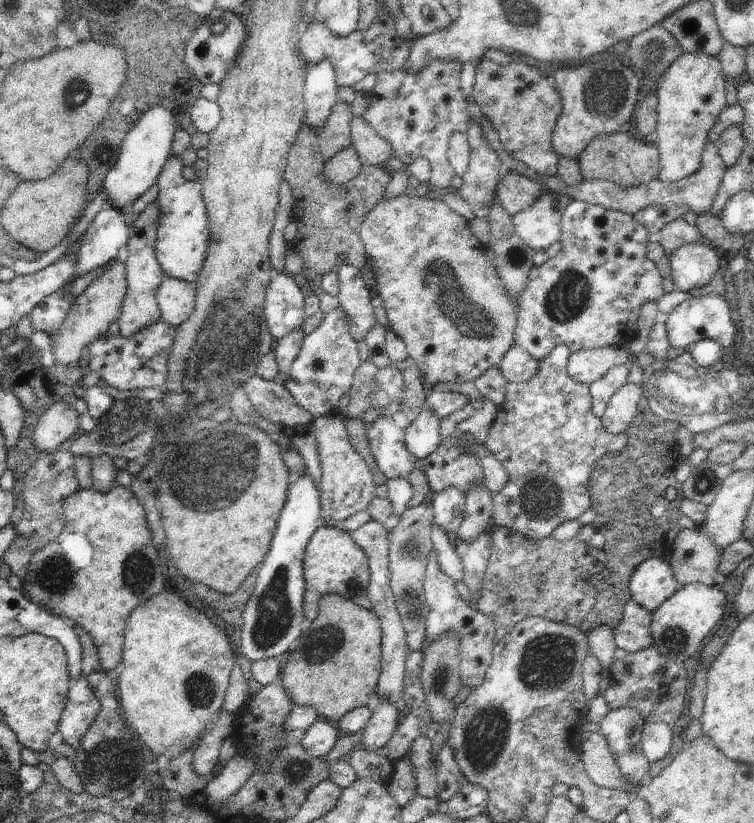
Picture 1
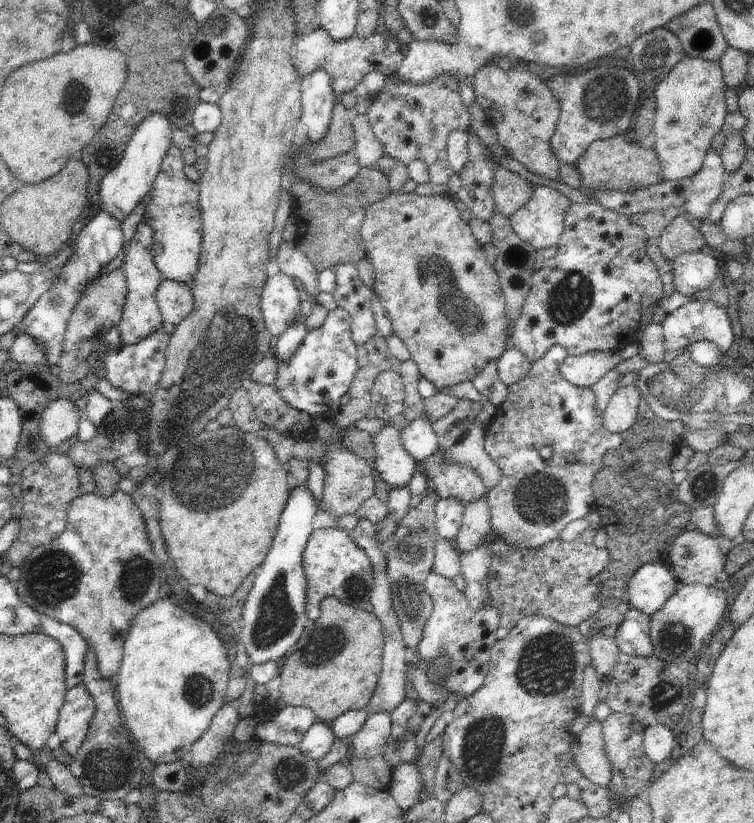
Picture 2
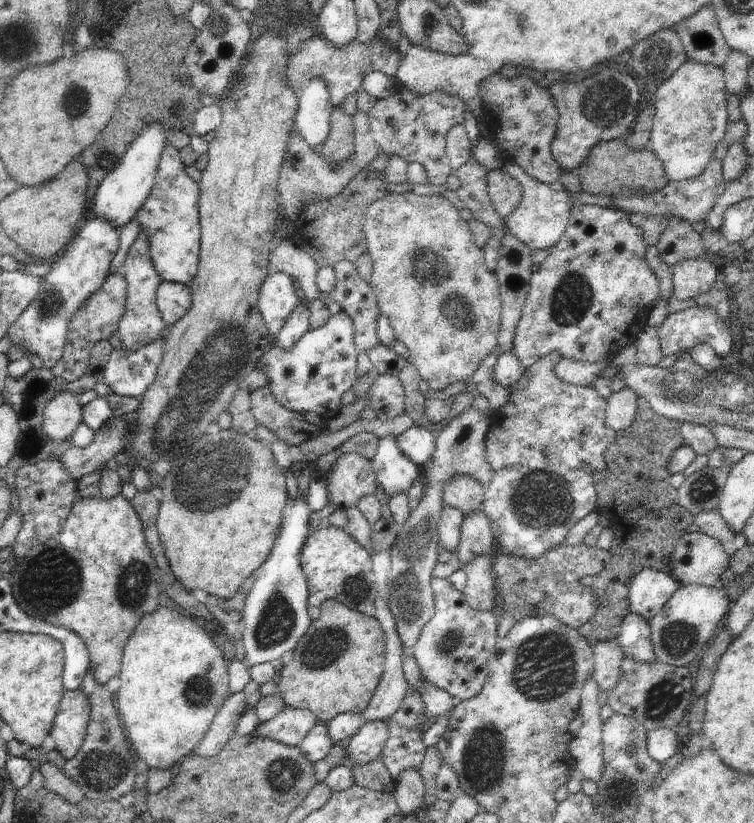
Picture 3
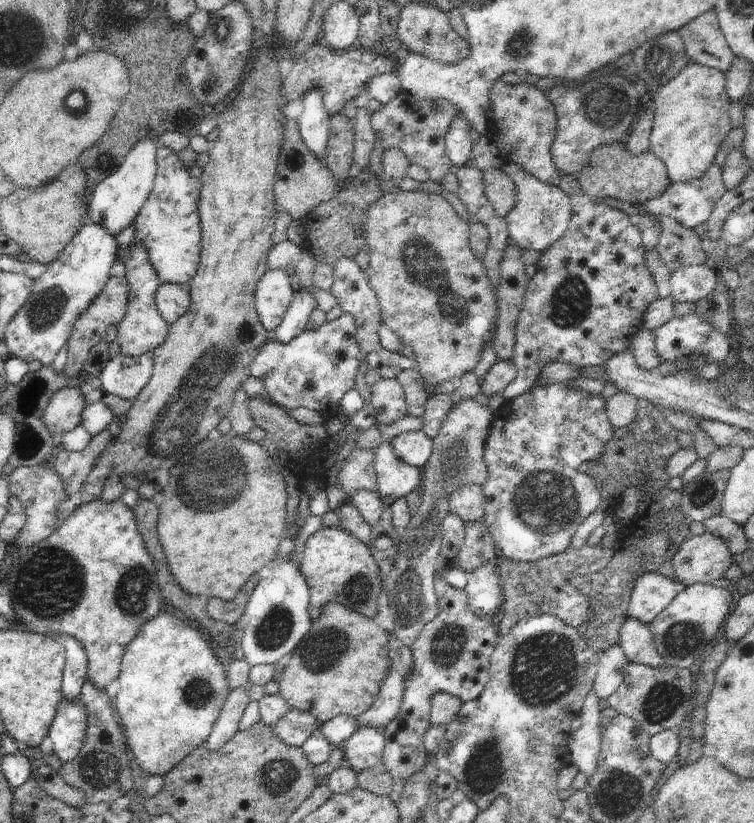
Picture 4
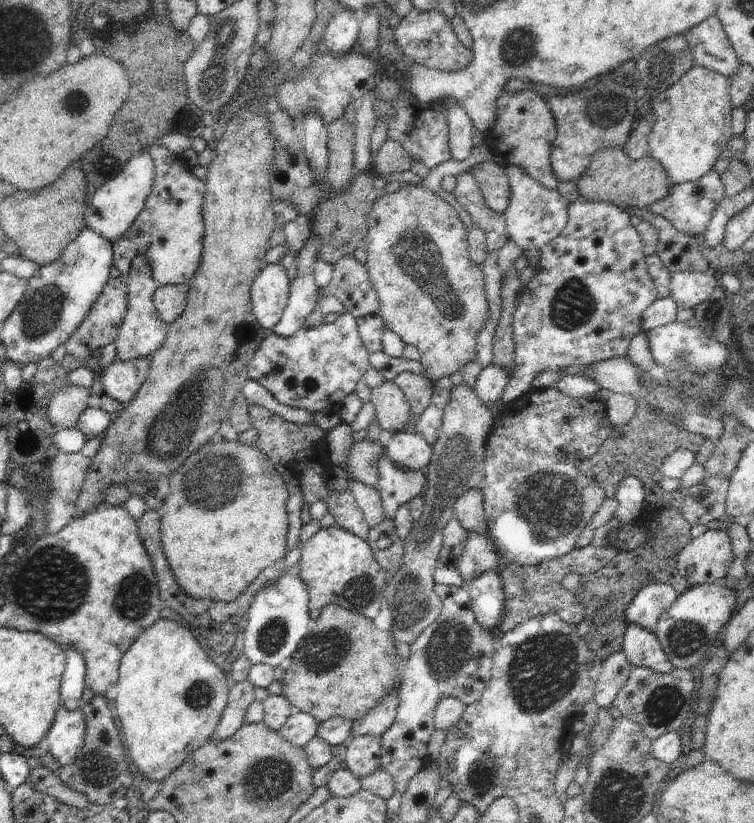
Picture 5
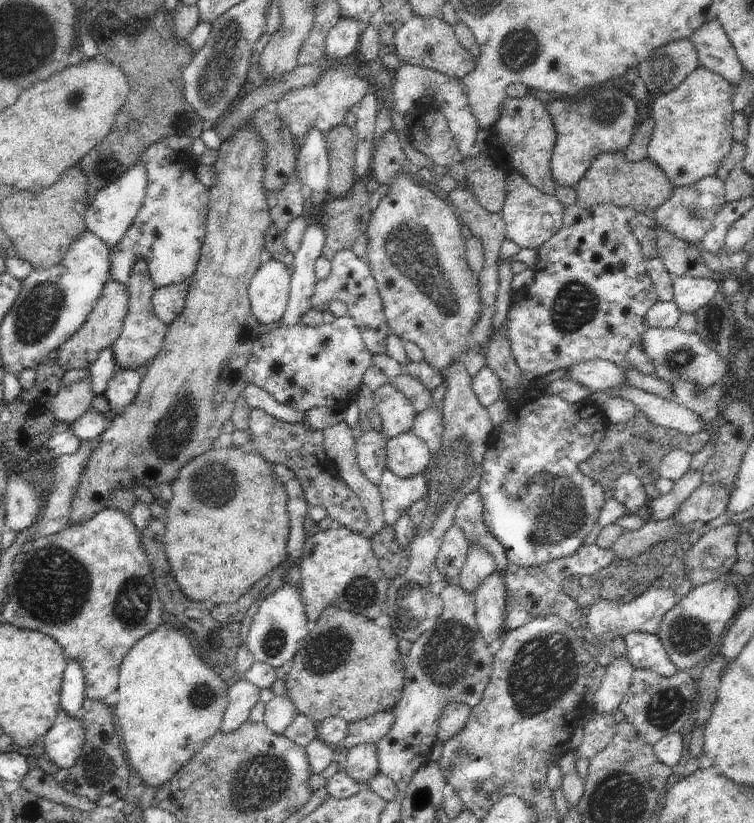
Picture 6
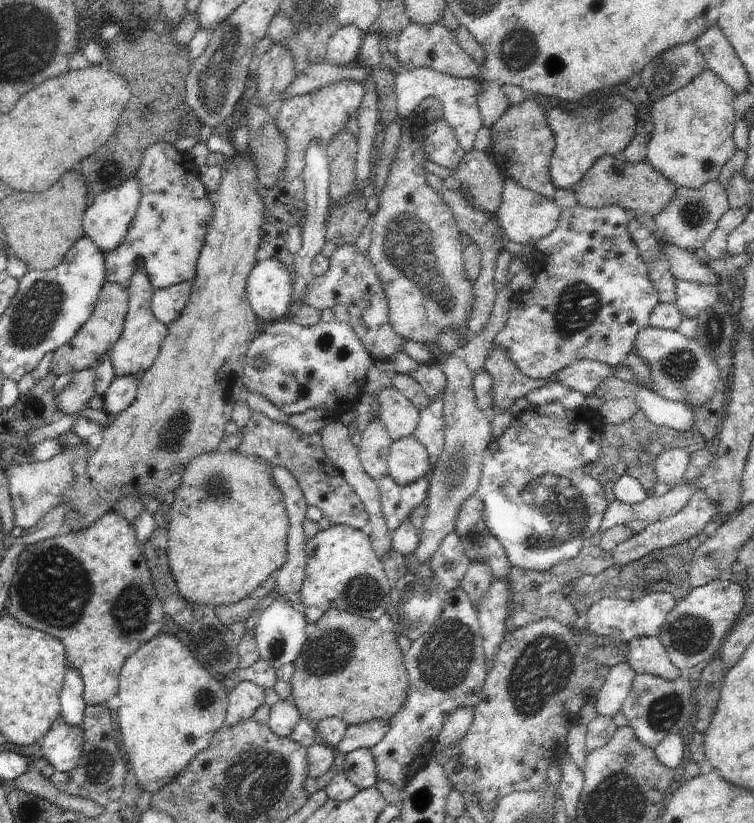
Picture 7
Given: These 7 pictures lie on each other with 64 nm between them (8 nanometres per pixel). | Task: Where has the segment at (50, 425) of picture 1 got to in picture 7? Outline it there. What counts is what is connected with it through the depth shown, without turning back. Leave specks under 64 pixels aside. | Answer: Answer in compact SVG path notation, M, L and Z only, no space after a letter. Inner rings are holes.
M98 362L80 372L74 373L71 380L56 398L59 415L76 414L84 411L94 398L96 386L96 367Z

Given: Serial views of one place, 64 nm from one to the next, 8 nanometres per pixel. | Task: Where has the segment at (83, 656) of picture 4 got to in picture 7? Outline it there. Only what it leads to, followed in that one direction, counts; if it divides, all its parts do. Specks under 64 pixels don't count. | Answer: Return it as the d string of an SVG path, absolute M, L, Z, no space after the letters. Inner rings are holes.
M67 670L63 689L59 696L61 715L68 726L81 726L86 703L83 699L84 683L78 670Z

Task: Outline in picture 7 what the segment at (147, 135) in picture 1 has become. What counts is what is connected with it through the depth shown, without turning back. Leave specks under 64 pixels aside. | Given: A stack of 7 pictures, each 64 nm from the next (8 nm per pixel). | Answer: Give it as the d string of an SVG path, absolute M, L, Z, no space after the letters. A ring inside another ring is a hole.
M136 176L122 182L117 189L101 192L94 199L94 204L86 209L83 216L83 229L88 238L94 240L94 244L102 250L104 256L114 252L118 246L122 246L130 221L134 218L138 202L140 202L140 179Z

